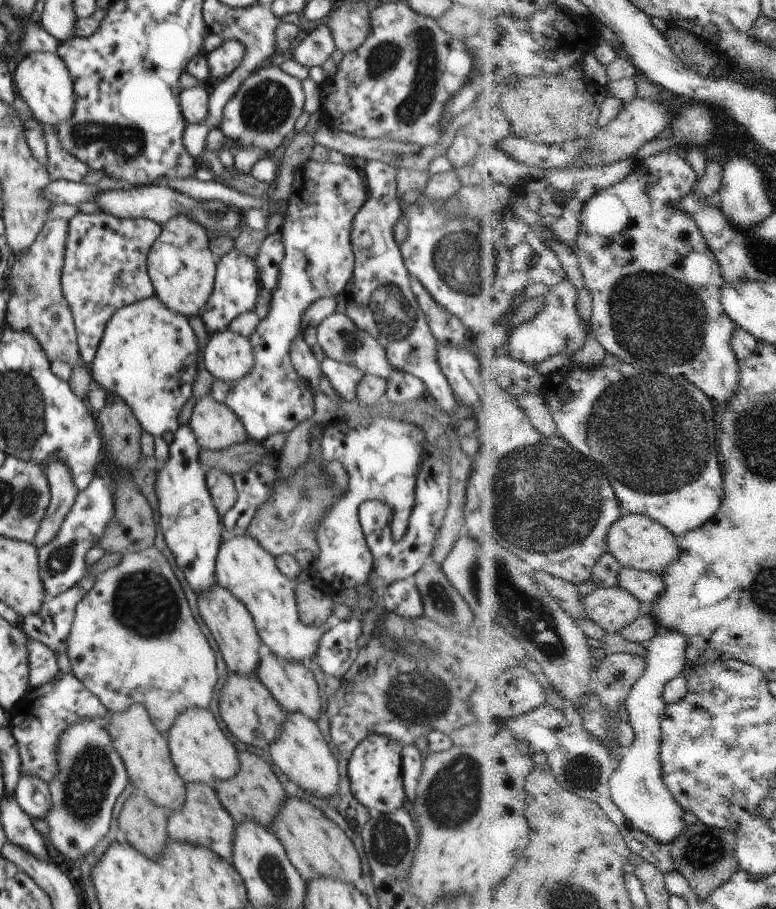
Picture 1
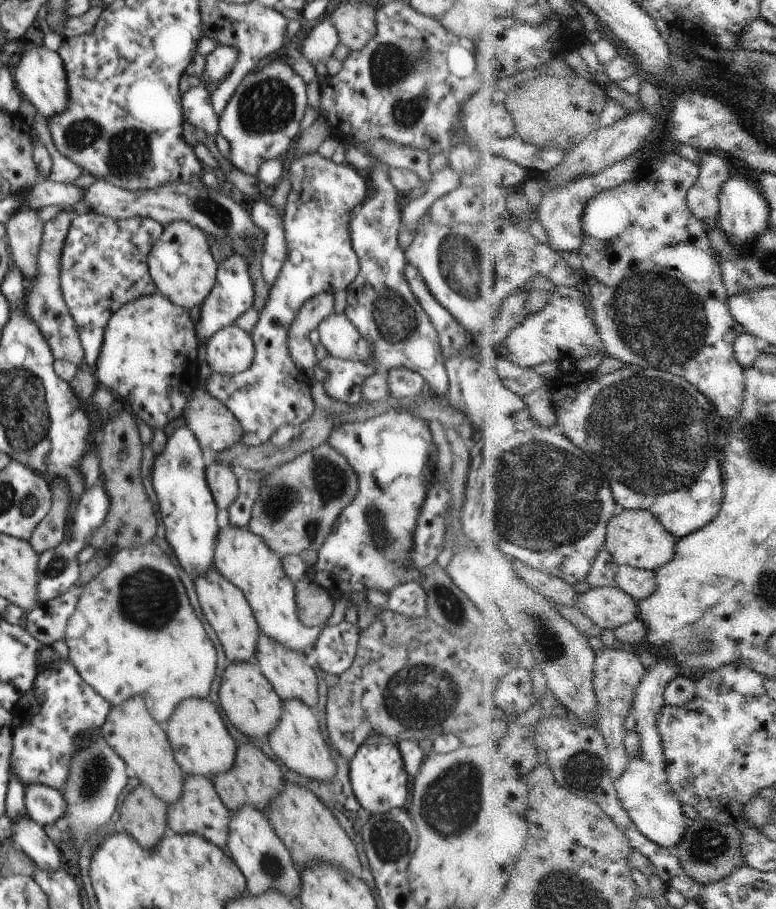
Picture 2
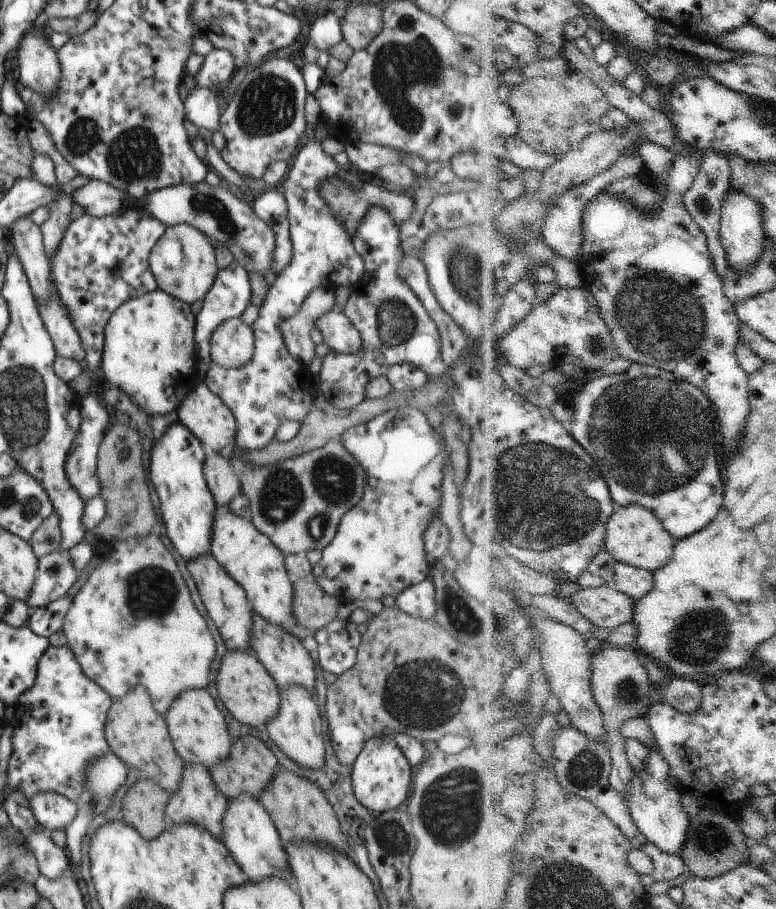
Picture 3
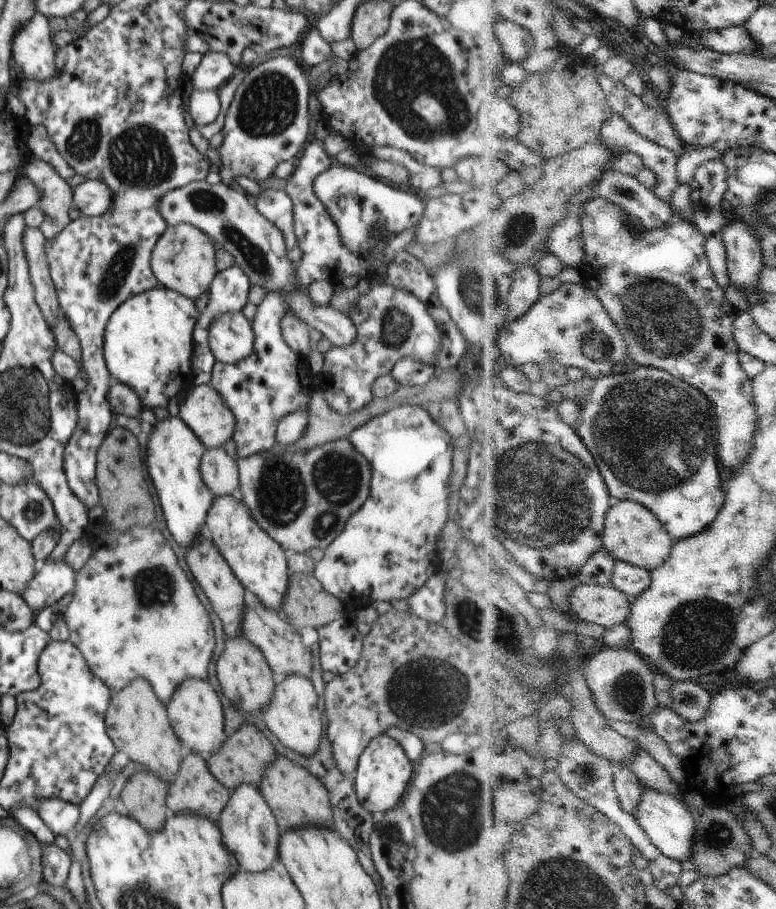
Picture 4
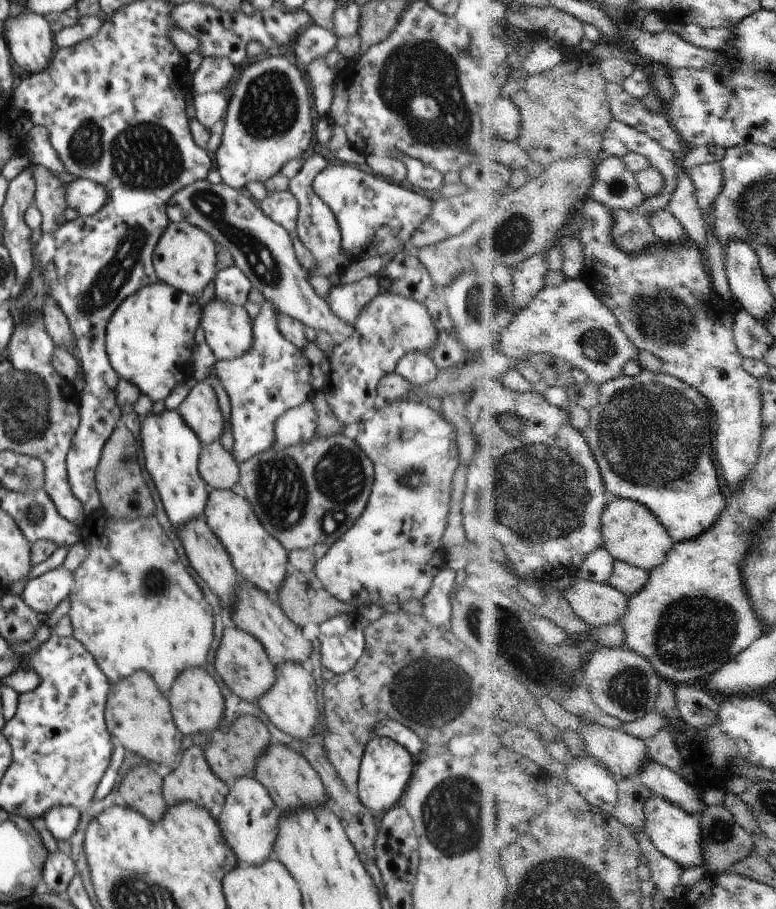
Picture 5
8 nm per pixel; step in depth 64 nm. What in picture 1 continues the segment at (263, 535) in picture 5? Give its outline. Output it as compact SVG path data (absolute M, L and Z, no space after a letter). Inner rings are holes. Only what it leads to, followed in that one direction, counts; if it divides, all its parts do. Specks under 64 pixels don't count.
M250 535L226 536L228 540L220 543L216 562L215 577L227 591L233 592L250 612L264 648L275 655L298 662L312 656L317 650L324 632L341 621L331 614L320 626L305 625L299 617L296 582L280 572L277 560Z

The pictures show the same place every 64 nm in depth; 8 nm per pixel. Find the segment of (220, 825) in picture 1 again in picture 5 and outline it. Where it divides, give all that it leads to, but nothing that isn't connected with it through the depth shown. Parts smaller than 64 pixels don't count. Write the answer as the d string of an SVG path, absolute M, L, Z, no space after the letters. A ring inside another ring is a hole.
M191 744L180 756L177 766L163 772L163 795L170 807L182 801L192 801L206 807L216 819L222 812L228 791L229 784L212 772L202 747L198 745Z

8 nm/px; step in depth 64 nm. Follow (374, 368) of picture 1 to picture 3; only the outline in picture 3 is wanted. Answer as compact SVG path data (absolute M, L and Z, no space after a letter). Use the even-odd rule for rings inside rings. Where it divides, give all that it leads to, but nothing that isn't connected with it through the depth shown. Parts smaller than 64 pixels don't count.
M337 306L325 312L315 322L323 342L339 353L355 353L361 349L359 330Z

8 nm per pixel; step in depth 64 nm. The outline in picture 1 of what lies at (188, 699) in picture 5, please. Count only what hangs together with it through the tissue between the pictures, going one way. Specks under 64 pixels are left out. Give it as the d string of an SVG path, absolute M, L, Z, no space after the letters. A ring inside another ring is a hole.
M208 708L183 710L166 732L169 751L178 774L186 783L201 782L214 786L216 782L234 776L239 769L238 751L222 732L214 713Z

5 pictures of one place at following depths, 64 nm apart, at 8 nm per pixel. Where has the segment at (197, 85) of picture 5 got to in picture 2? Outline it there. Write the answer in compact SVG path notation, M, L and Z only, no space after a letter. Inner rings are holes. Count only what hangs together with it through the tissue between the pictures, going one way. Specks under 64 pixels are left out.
M218 45L205 56L204 71L199 76L202 84L208 88L213 88L222 82L232 72L238 55L234 47Z

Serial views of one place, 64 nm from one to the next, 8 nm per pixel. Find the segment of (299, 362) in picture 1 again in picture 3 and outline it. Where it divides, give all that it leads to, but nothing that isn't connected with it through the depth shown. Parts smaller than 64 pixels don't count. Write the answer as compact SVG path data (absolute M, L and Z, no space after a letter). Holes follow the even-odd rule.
M316 287L302 303L301 309L291 317L280 322L283 341L296 359L304 364L310 364L315 356L315 344L310 338L310 332L315 328L315 322L325 312L334 308L334 293L330 287Z

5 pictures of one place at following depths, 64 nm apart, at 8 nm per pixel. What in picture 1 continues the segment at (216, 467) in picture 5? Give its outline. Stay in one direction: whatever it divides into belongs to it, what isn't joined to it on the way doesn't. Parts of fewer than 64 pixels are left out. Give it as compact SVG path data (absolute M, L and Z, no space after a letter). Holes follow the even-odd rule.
M217 468L206 470L205 481L211 494L214 506L220 516L224 516L229 508L237 501L237 490L233 475L226 474Z

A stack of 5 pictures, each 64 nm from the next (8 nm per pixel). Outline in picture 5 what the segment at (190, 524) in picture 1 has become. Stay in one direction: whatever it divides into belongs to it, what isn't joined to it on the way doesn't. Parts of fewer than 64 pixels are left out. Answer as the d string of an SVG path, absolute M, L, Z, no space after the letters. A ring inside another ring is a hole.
M167 408L160 414L151 412L141 418L141 438L147 471L152 476L151 480L154 481L158 494L160 494L161 501L172 526L177 529L189 520L202 515L205 511L210 486L206 484L206 481L199 473L199 454L203 444L196 436L196 433L189 427L189 424L185 423L185 420L176 409L169 410Z

